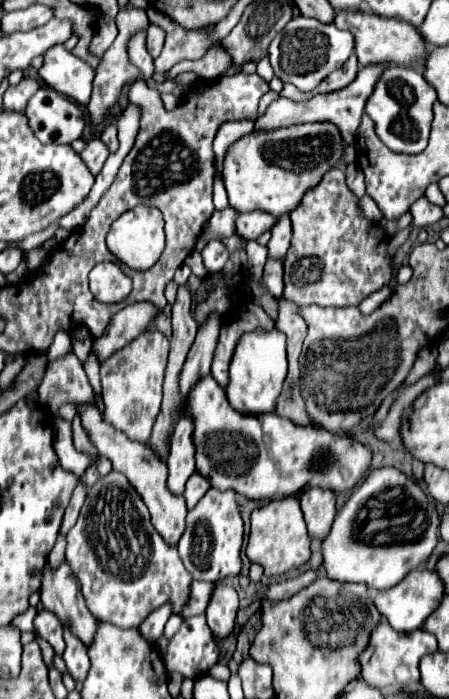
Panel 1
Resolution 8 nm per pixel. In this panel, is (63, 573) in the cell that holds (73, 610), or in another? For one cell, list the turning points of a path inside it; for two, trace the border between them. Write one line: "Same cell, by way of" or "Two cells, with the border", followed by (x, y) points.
Same cell, by way of (61, 583)

